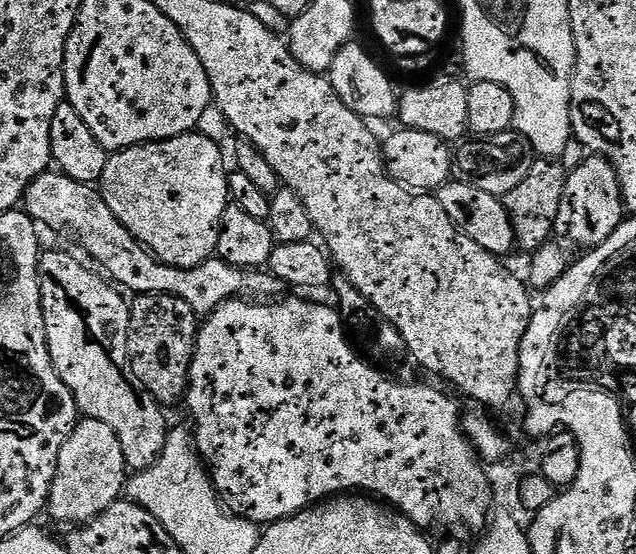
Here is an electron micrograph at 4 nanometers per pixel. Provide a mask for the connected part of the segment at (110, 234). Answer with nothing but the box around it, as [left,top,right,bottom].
[22,171,286,315]

